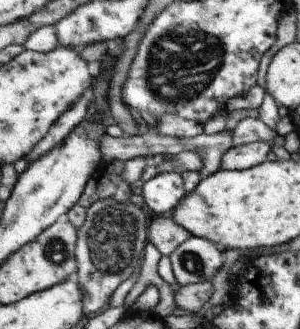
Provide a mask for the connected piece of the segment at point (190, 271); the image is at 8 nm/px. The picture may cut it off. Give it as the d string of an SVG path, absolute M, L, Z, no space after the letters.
M191 236L169 257L181 286L209 282L221 271L224 262L224 254L216 243L197 236Z

